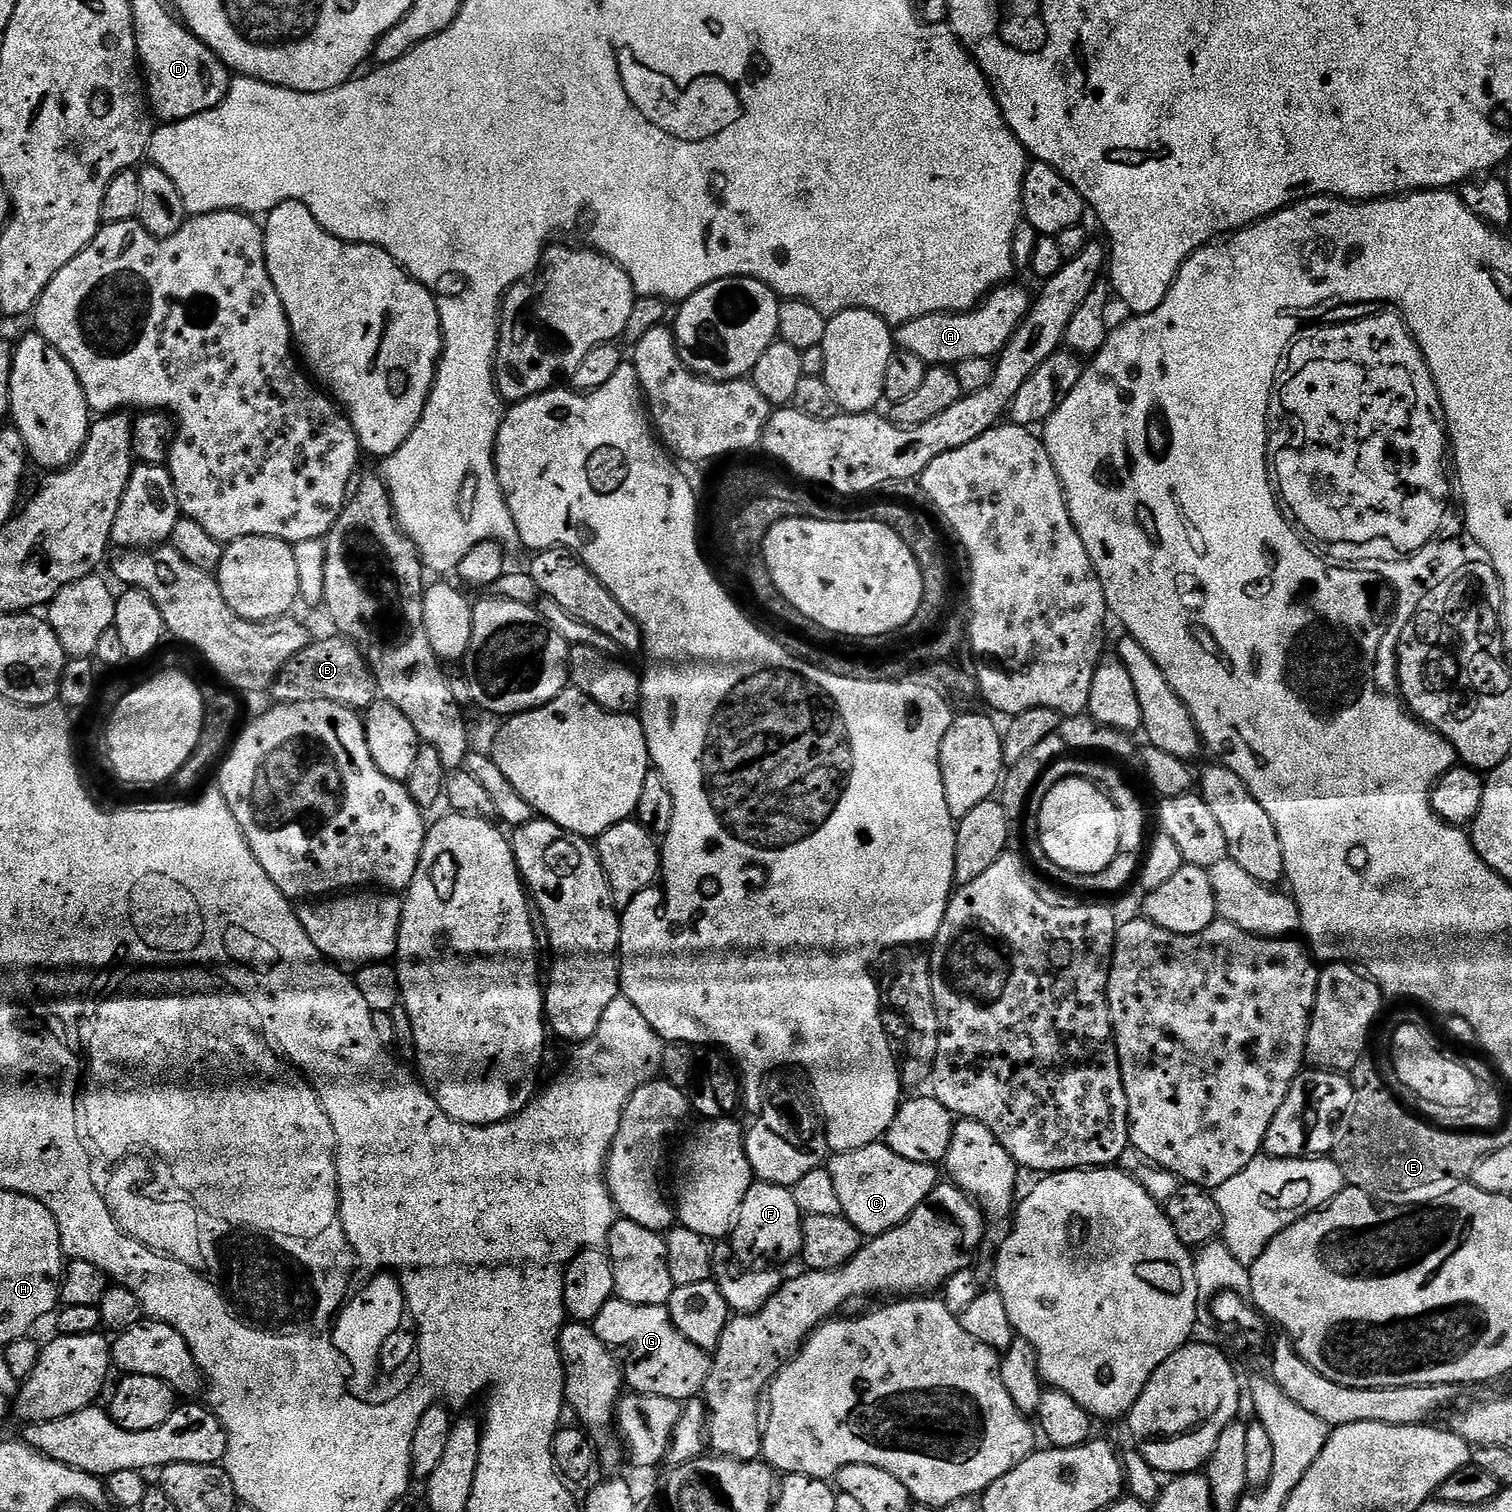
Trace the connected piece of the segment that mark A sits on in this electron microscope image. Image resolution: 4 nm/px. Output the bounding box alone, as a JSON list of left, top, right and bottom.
[894,282,1033,366]

